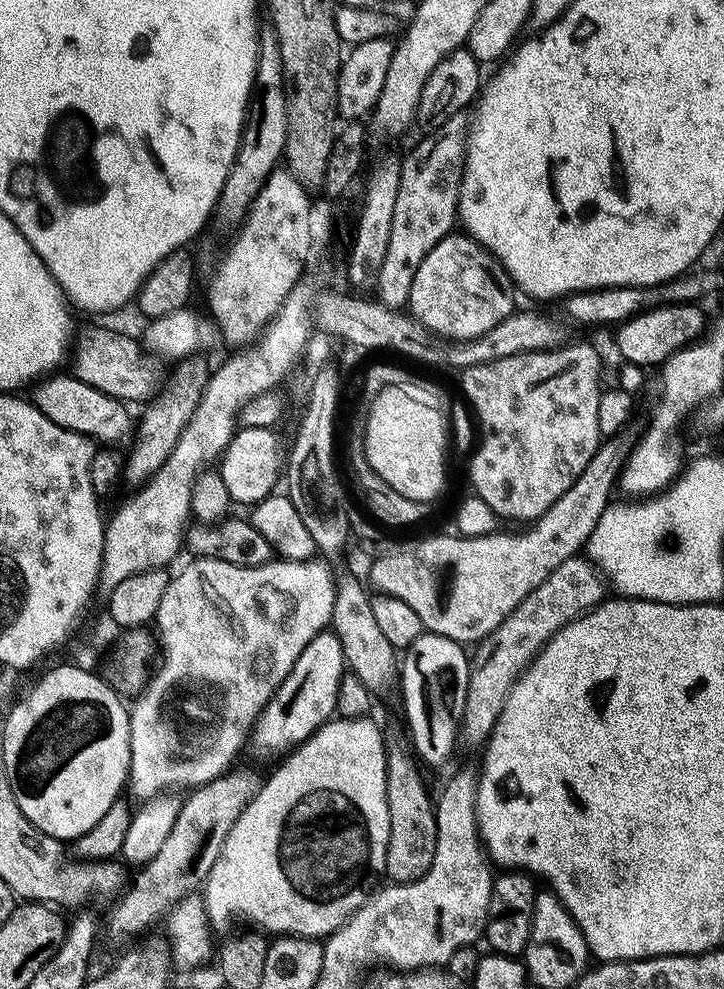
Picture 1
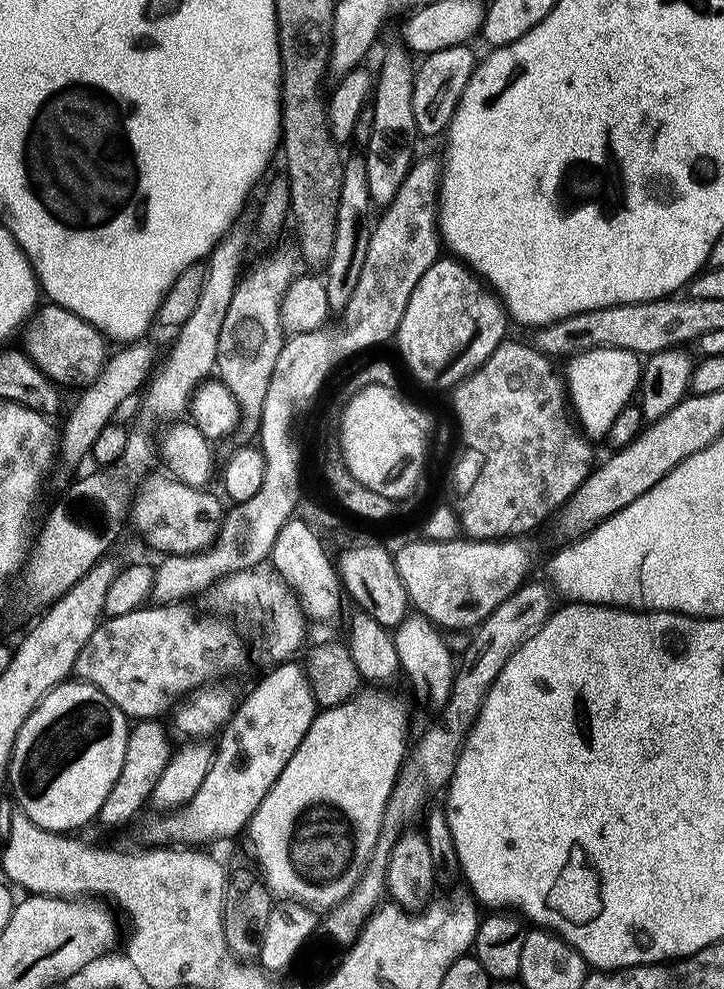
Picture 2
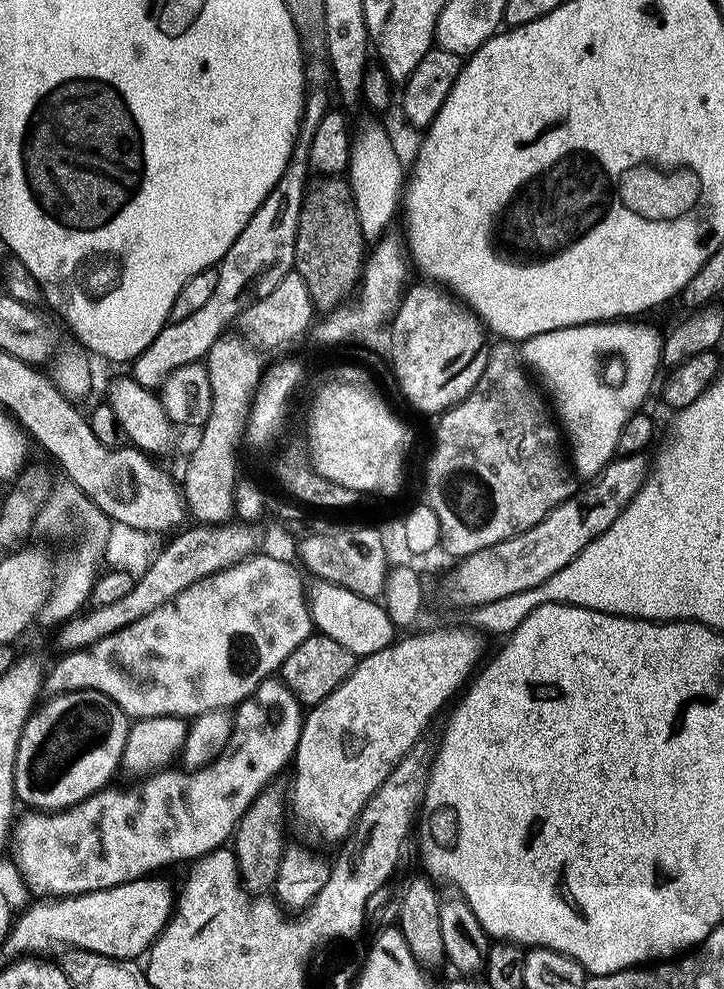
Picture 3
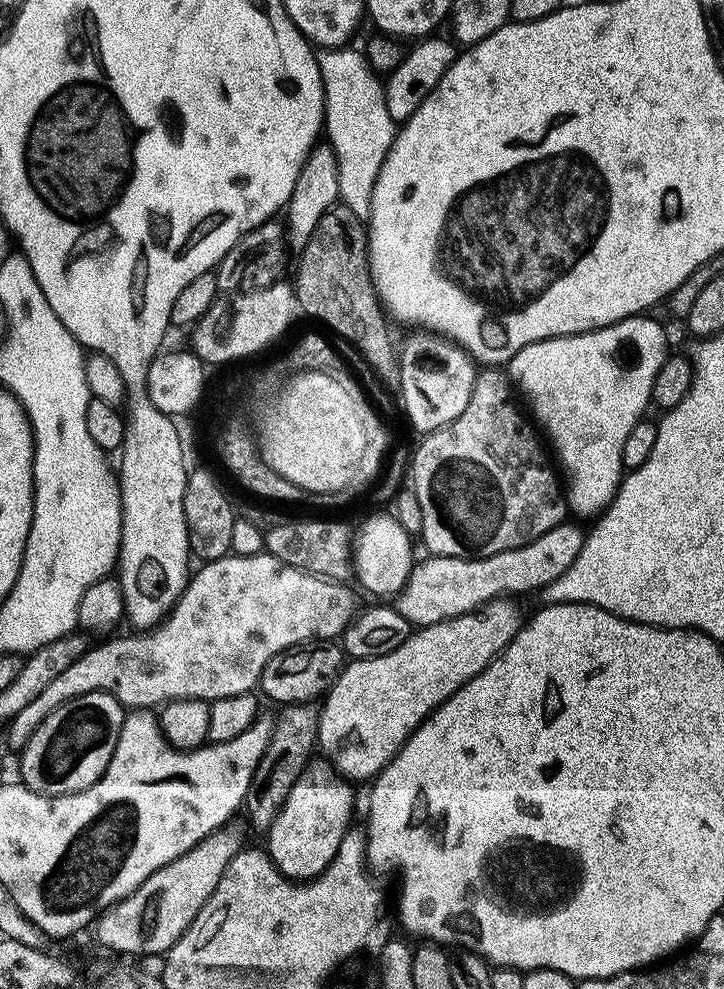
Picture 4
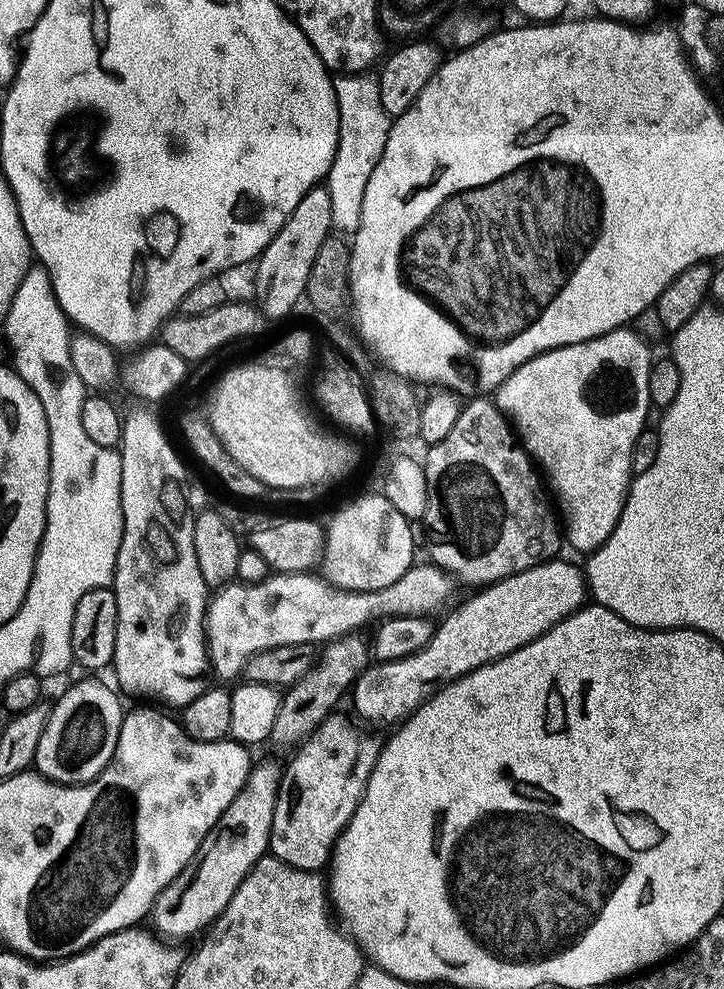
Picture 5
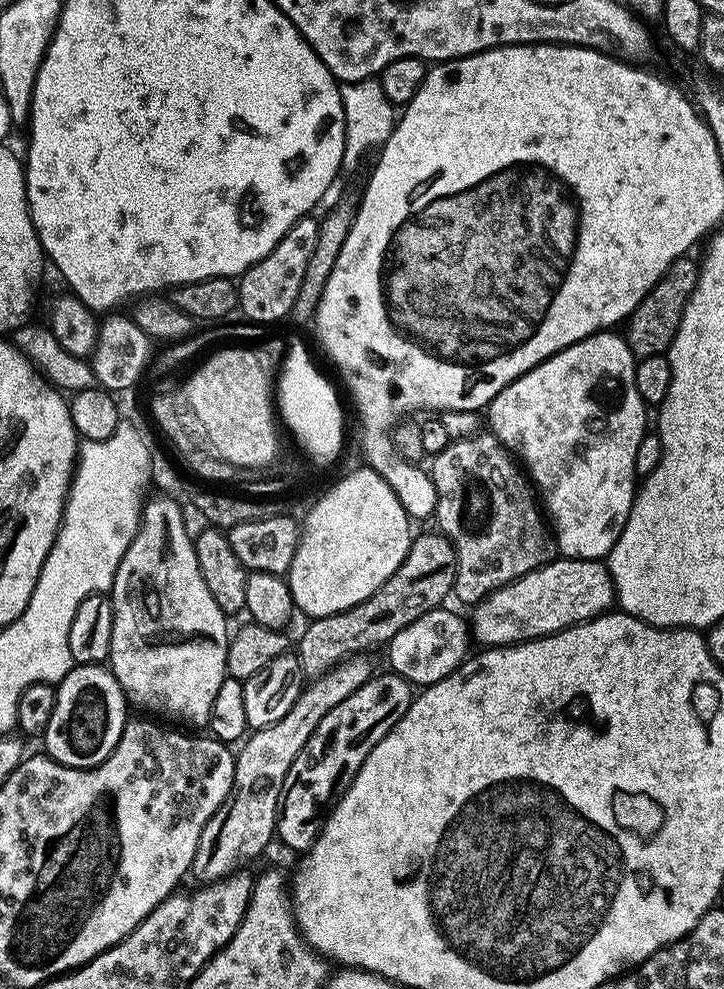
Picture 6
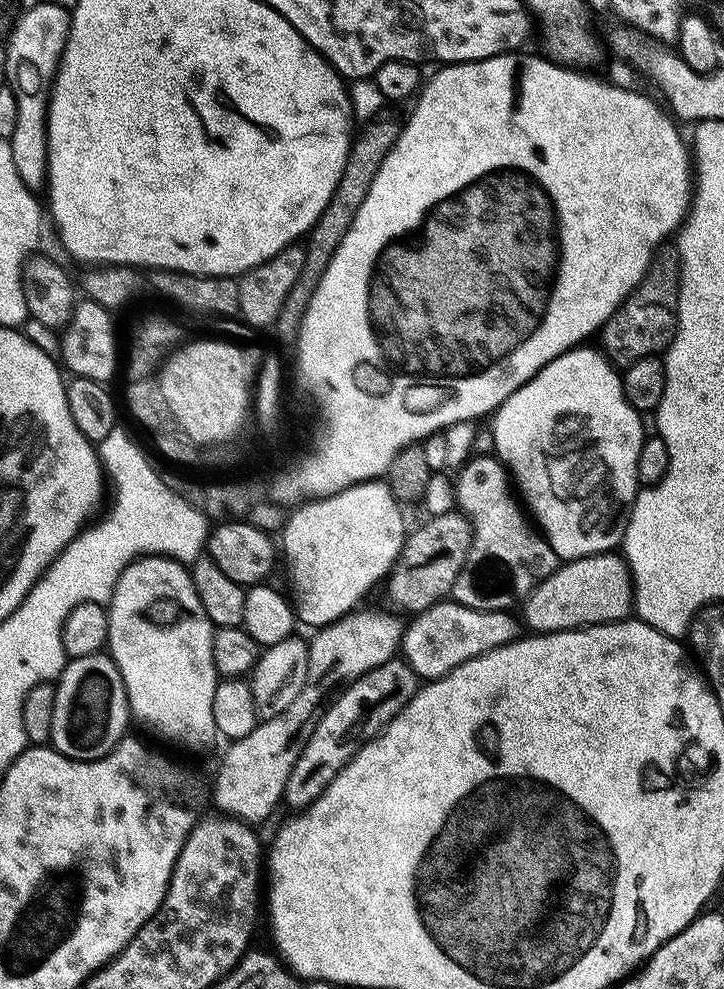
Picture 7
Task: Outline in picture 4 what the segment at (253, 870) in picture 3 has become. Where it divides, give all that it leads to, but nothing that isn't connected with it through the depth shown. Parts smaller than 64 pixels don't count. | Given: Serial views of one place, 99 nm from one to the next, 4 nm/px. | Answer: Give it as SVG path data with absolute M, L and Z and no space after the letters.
M315 703L289 704L281 707L279 712L280 716L278 715L278 719L276 720L276 728L272 731L270 742L266 746L266 750L262 754L258 766L254 770L254 778L248 787L248 798L246 801L248 820L260 831L260 834L267 833L268 828L274 822L274 818L278 818L278 814L282 810L282 806L286 802L286 798L290 794L294 782L298 782L298 778L313 759L312 751L315 753L318 748L316 735L318 734L318 726L320 725L320 709Z

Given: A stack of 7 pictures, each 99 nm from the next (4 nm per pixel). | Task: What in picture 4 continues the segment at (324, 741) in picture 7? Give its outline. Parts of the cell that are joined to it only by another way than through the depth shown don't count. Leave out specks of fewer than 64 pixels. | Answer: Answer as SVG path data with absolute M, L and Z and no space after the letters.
M327 762L316 763L309 763L298 778L298 782L294 782L294 786L290 790L278 818L274 818L274 822L266 833L266 839L268 839L266 851L270 859L276 864L276 869L283 876L287 876L289 880L297 882L315 880L321 872L326 870L326 866L330 866L334 854L338 854L338 846L342 842L342 838L347 834L350 825L353 823L353 785L341 779L331 764Z

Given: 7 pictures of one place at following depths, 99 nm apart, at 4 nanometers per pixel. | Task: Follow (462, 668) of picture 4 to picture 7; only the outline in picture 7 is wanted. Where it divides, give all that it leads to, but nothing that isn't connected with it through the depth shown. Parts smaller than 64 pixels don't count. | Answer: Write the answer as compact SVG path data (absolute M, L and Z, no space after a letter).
M615 551L599 552L593 556L583 556L577 560L561 563L544 580L537 584L534 591L523 601L524 616L522 620L528 624L533 633L562 632L566 628L579 628L590 624L611 624L614 620L625 619L633 611L632 571L628 569L623 555Z

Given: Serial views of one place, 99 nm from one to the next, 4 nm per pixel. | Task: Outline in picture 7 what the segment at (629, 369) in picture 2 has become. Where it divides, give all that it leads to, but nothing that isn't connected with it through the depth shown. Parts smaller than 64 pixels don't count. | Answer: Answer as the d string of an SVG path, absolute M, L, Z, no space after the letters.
M577 346L568 352L563 352L558 358L554 358L541 372L534 373L518 390L514 390L514 394L510 394L510 398L502 401L499 408L490 416L490 421L492 420L492 425L490 425L492 446L496 459L508 469L531 519L538 525L539 531L554 550L556 557L564 562L577 560L583 556L593 556L599 552L613 551L623 541L624 531L630 518L630 510L636 501L638 485L640 484L638 450L642 450L646 439L644 424L640 421L643 420L641 413L637 412L634 406L630 406L624 393L624 378L618 371L617 365L613 364L603 351L597 350L595 347L593 347L594 349L584 347L588 346Z

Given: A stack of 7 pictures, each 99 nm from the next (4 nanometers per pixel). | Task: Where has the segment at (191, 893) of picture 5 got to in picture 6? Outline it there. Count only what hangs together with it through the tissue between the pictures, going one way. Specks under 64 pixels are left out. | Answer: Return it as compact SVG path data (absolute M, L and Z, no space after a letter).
M367 659L343 660L340 664L335 664L325 676L315 677L301 692L298 702L290 706L286 718L274 722L274 726L255 729L243 741L244 749L235 753L232 795L202 830L202 838L198 842L198 850L190 869L193 877L196 875L200 882L223 880L248 866L255 856L260 856L267 850L268 843L276 836L276 819L280 816L280 791L286 782L290 766L294 766L294 758L298 758L302 746L306 746L318 722L322 722L322 718L326 718L326 714L334 710L338 702L350 698L350 694L354 694L358 686L372 679L374 669L364 660Z

